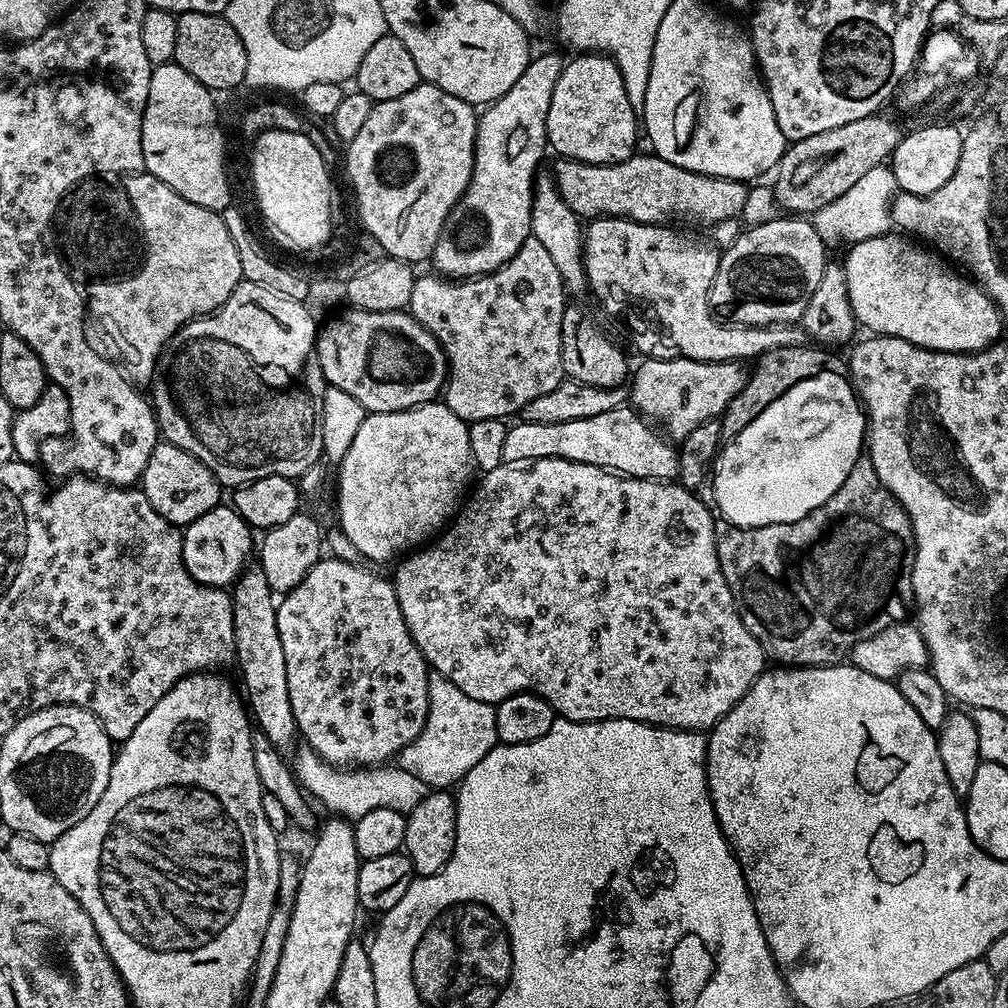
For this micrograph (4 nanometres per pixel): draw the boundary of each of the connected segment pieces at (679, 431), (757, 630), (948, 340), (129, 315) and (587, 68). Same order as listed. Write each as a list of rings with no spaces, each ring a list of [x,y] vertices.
[[[677,355],[660,359],[664,360],[648,360],[637,372],[635,369],[630,400],[641,416],[651,418],[676,442],[687,438],[702,422],[723,417],[726,406],[734,402],[734,394],[748,381],[745,365],[735,360],[698,362]]]
[[[861,454],[858,462],[854,462],[854,470],[842,482],[838,494],[831,496],[821,508],[809,513],[801,520],[790,524],[770,524],[761,528],[739,528],[730,523],[729,520],[720,518],[716,520],[716,549],[718,550],[718,562],[722,566],[722,574],[730,586],[733,596],[739,601],[740,617],[754,634],[754,638],[764,647],[765,653],[772,656],[773,661],[784,666],[803,666],[805,668],[820,668],[824,664],[838,664],[847,661],[852,655],[852,647],[862,638],[874,638],[886,626],[891,624],[902,624],[909,619],[908,607],[911,609],[914,604],[912,595],[912,567],[916,557],[916,539],[912,533],[912,523],[908,512],[896,501],[886,490],[878,478],[878,470],[874,470],[874,462],[867,454]]]
[[[889,234],[866,238],[847,250],[848,257],[843,257],[842,263],[848,286],[848,301],[856,315],[857,325],[864,327],[865,324],[869,333],[902,338],[935,352],[980,352],[1001,339],[1000,331],[1006,320],[1000,315],[998,305],[975,279],[961,274],[945,257],[929,250],[923,243],[904,234]]]
[[[146,170],[143,172],[133,172],[125,175],[122,180],[122,186],[128,195],[128,201],[132,203],[132,215],[135,223],[140,223],[140,232],[144,235],[144,265],[141,266],[140,272],[136,272],[133,276],[128,276],[125,280],[112,280],[109,284],[100,284],[104,282],[96,282],[96,284],[86,296],[86,308],[89,313],[92,312],[100,320],[105,320],[108,324],[113,324],[118,331],[124,335],[124,341],[121,342],[120,348],[124,351],[123,363],[132,367],[130,376],[137,385],[144,386],[151,381],[156,374],[156,361],[160,359],[160,351],[168,344],[168,340],[183,324],[188,324],[191,320],[197,320],[199,316],[208,316],[211,312],[215,312],[217,308],[221,308],[226,302],[226,298],[230,298],[230,294],[234,294],[234,286],[238,286],[242,279],[242,262],[238,262],[238,250],[234,246],[234,238],[230,238],[230,230],[226,230],[226,222],[223,215],[219,212],[211,212],[206,206],[198,206],[194,202],[190,202],[186,198],[182,198],[182,194],[175,192],[170,186],[166,186],[166,182],[162,182],[158,178],[154,178],[154,174],[150,174]]]
[[[576,54],[573,55],[573,60],[569,59],[564,65],[562,74],[558,78],[558,86],[554,86],[554,98],[550,98],[550,110],[546,118],[546,126],[548,127],[548,144],[557,153],[560,158],[569,160],[581,160],[587,164],[617,164],[623,160],[628,160],[637,151],[636,148],[636,132],[638,136],[638,113],[630,106],[630,98],[628,91],[624,85],[624,76],[620,72],[620,68],[612,61],[610,56],[603,54]]]

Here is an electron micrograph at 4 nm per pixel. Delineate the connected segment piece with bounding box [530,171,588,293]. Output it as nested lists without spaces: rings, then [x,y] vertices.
[[[541,171],[537,175],[532,194],[532,230],[531,239],[542,242],[558,266],[558,274],[564,280],[567,291],[580,292],[588,288],[588,277],[584,274],[584,238],[582,220],[566,204],[562,194],[556,188],[556,177],[551,171]]]

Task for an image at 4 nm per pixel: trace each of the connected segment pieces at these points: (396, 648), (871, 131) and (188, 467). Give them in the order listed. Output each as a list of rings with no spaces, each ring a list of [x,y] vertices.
[[[322,558],[294,586],[294,590],[283,593],[282,599],[276,605],[276,621],[278,622],[278,638],[282,638],[282,654],[286,658],[286,686],[290,690],[290,706],[294,710],[297,733],[304,738],[304,744],[316,752],[321,760],[336,765],[340,769],[351,769],[353,766],[384,766],[391,758],[399,757],[400,751],[422,730],[428,713],[428,677],[430,669],[424,661],[422,650],[414,642],[410,630],[406,626],[406,618],[402,618],[402,606],[398,606],[398,594],[396,585],[391,579],[379,576],[376,572],[364,568],[363,563],[351,564],[335,558]]]
[[[873,114],[866,118],[858,118],[854,122],[846,122],[846,126],[834,126],[834,130],[822,130],[822,134],[810,134],[810,138],[791,141],[784,149],[784,157],[774,169],[776,176],[776,200],[788,214],[815,214],[822,206],[834,202],[834,198],[842,198],[858,178],[863,178],[874,166],[885,163],[892,151],[903,138],[905,129],[899,128],[885,114]]]
[[[160,442],[150,454],[150,462],[146,462],[142,490],[150,506],[154,506],[162,518],[177,526],[187,526],[221,503],[222,485],[201,460],[194,458],[194,454],[173,444]]]

